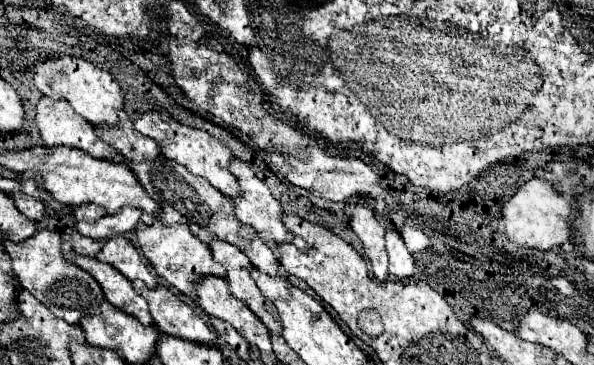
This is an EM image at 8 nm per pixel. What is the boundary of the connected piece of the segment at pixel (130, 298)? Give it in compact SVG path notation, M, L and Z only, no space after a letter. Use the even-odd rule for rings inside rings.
M74 252L68 254L68 260L78 264L80 268L84 268L86 272L90 272L100 282L104 296L112 306L136 316L144 326L154 326L146 300L132 288L130 280L124 280L124 276L120 276L120 272L116 272L116 268L112 268L110 264L104 264L100 260L88 258L88 256L74 254Z

